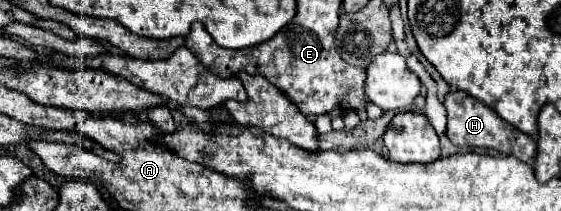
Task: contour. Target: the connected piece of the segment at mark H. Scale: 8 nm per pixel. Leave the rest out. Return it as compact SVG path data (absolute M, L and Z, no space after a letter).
M452 90L448 92L444 106L448 110L448 128L446 136L450 138L452 144L456 146L482 146L482 148L492 148L508 156L516 156L518 160L524 160L526 164L534 162L534 152L536 152L536 140L526 136L524 132L516 130L514 126L506 124L490 106L478 102L474 96L462 90Z

